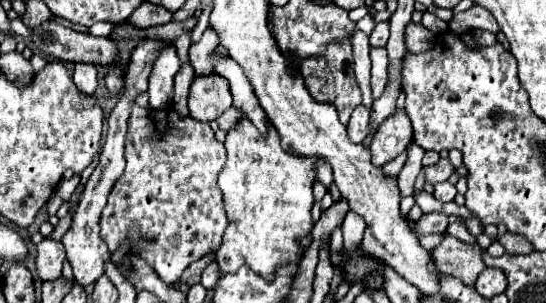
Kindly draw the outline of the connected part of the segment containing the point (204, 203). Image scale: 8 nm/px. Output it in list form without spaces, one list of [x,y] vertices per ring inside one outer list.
[[[134,105],[126,133],[126,171],[114,185],[100,221],[100,235],[108,243],[110,253],[114,253],[122,241],[132,241],[134,251],[138,251],[166,283],[176,283],[190,263],[216,255],[228,225],[222,195],[216,185],[224,163],[226,149],[214,139],[214,131],[208,123],[194,121],[192,117],[180,117],[172,107],[154,111],[150,107]]]

